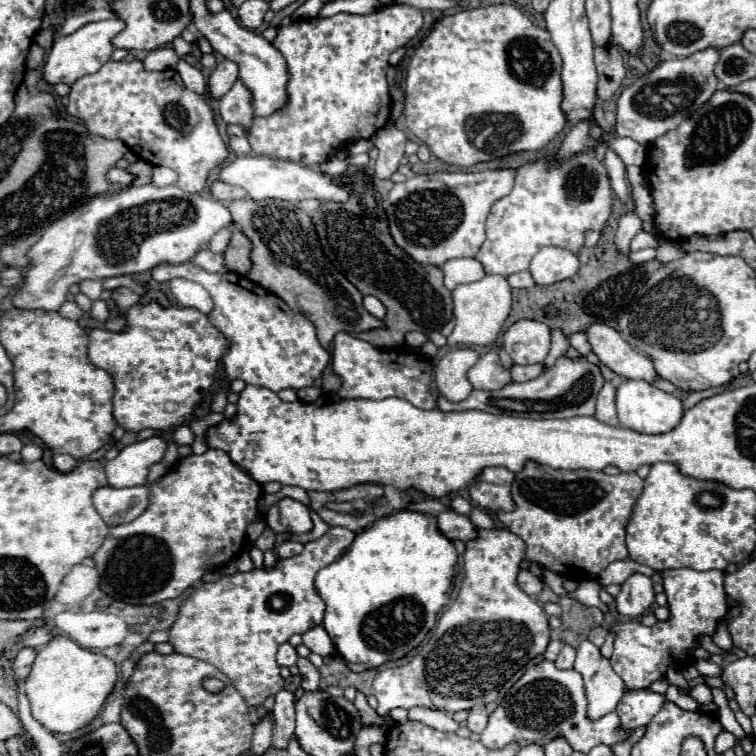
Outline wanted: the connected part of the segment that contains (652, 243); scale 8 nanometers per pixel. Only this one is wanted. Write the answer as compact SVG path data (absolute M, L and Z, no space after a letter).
M640 231L634 239L632 239L632 245L630 245L630 251L640 251L640 249L646 249L646 247L658 247L658 239L656 235L650 235L646 231Z

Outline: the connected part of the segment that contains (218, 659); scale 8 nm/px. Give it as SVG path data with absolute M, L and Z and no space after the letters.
M332 527L320 539L306 543L300 555L280 559L274 569L238 571L214 583L202 583L180 605L168 643L180 655L192 655L218 667L250 707L260 707L266 697L284 687L276 663L278 645L286 643L294 633L302 635L322 625L326 607L314 589L316 573L340 557L352 541L354 533L350 529Z

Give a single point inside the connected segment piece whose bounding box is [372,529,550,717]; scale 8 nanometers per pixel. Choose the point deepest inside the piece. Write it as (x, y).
(493, 628)

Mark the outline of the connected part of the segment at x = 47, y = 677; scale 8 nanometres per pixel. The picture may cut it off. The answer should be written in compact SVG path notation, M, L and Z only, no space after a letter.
M56 635L36 655L30 675L24 681L24 693L32 707L32 717L50 733L74 733L98 715L116 683L116 665L102 653L88 651L76 641Z

